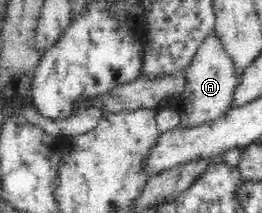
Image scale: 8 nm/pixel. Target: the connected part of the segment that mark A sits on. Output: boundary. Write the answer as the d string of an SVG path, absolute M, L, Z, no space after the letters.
M215 35L207 36L199 46L195 57L184 70L187 79L185 93L179 100L178 112L181 114L181 128L197 127L225 115L231 109L235 87L239 83L235 64L227 53L223 42Z

